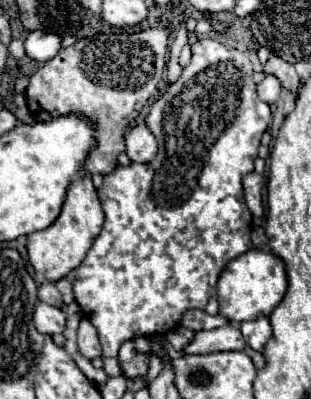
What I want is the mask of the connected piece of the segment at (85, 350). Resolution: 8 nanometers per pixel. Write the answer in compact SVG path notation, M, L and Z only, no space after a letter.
M81 319L81 323L79 323L77 345L79 345L79 351L81 351L83 357L87 357L87 359L101 357L101 345L99 345L97 329L87 319Z

